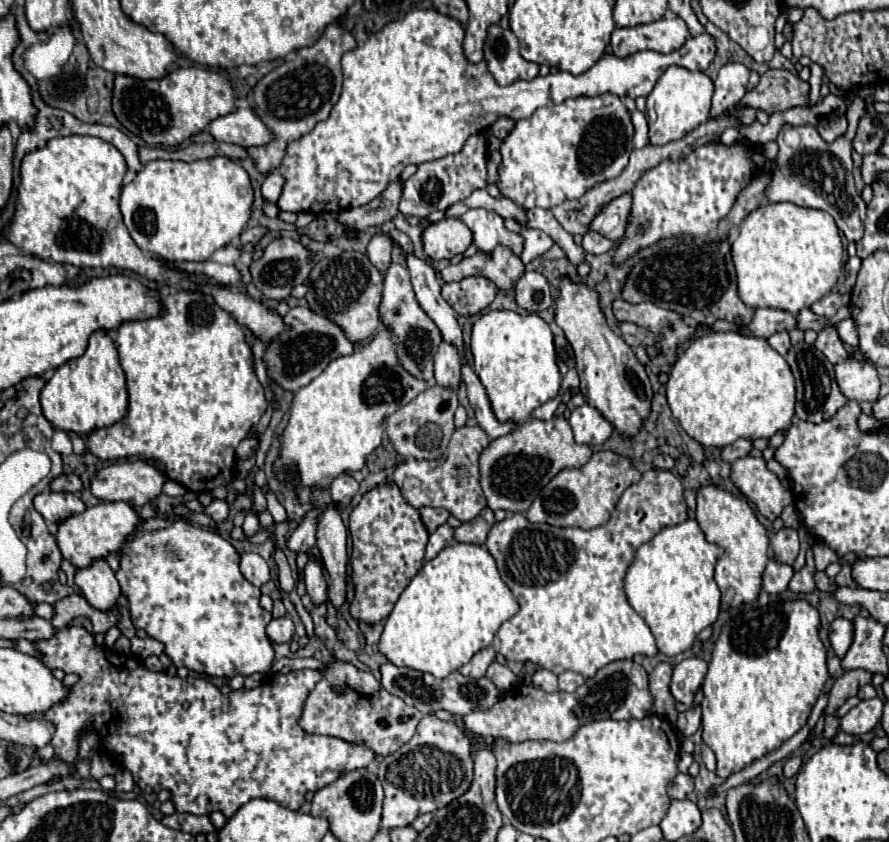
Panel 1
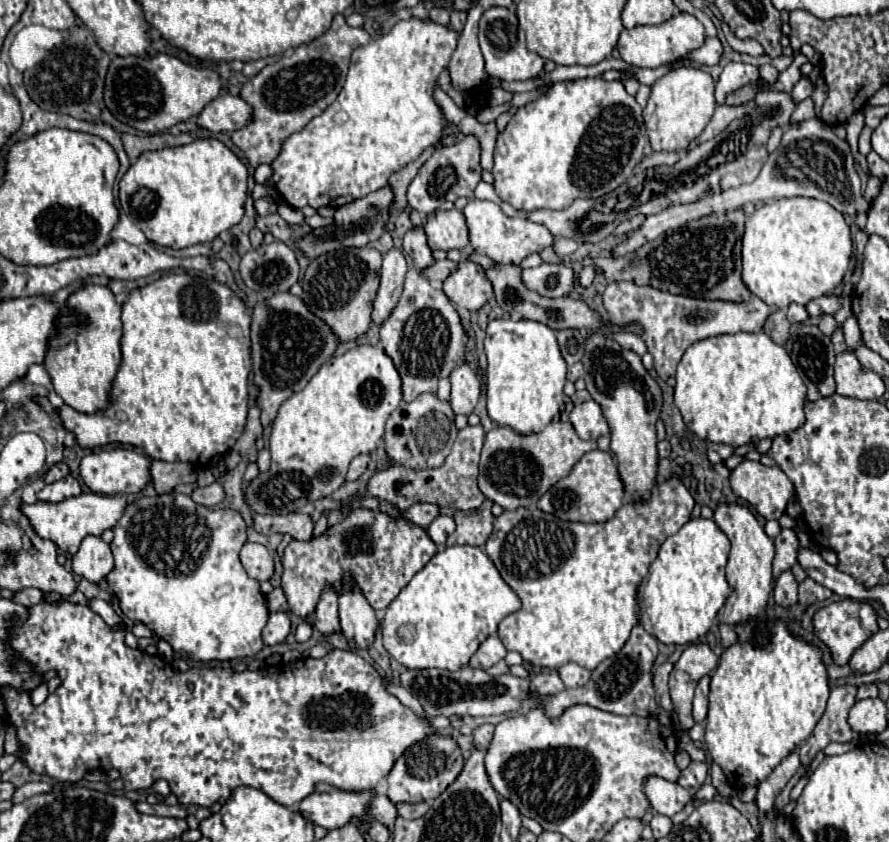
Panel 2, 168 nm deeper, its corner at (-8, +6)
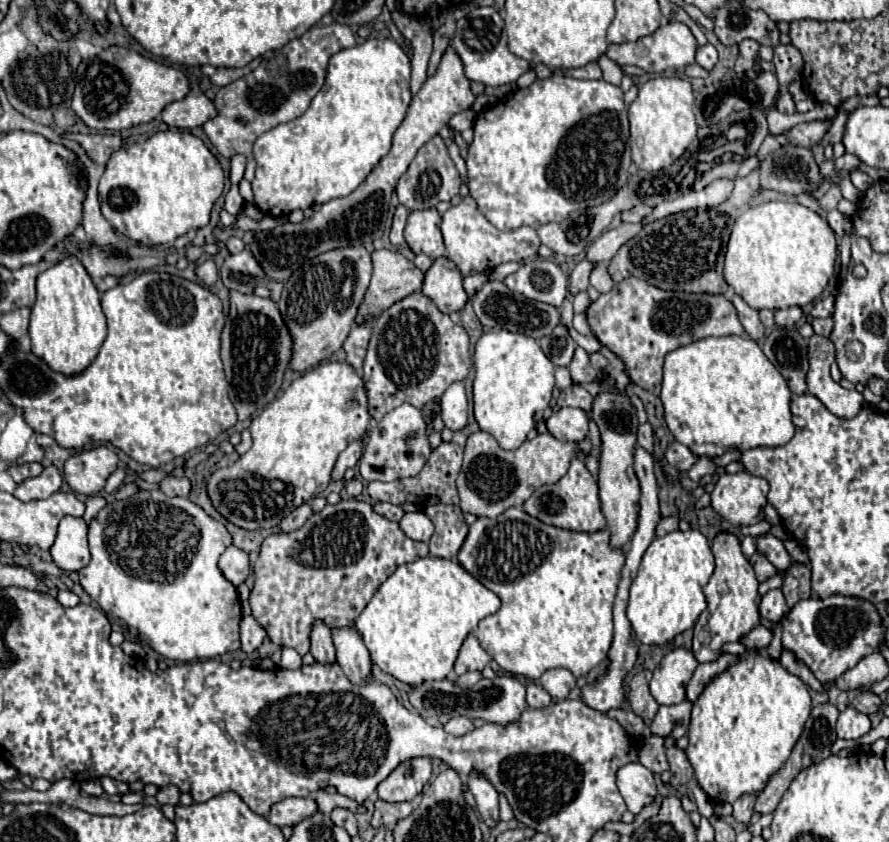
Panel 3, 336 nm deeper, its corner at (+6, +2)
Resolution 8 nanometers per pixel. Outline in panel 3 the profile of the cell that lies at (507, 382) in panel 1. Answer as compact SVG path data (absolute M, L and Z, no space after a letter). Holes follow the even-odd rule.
M491 330L475 344L475 380L473 380L473 412L479 428L489 432L501 448L517 450L535 426L533 414L551 402L555 386L555 366L541 352L537 340L507 330Z

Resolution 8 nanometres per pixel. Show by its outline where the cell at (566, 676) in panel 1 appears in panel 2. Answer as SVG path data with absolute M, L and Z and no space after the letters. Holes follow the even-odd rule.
M565 664L559 668L559 676L567 688L579 688L587 684L587 680L591 678L591 672L587 668L581 668L579 664Z

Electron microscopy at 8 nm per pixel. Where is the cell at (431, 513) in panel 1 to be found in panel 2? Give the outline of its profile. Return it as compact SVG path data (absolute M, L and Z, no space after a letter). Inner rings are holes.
M413 504L409 510L407 510L407 518L423 528L427 532L431 520L435 520L435 516L439 516L439 506L437 504Z

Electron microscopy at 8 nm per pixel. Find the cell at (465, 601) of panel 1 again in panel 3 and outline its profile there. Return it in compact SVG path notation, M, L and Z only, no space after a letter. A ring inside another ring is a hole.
M427 556L427 558L419 558L417 562L409 562L409 564L399 566L399 568L393 572L393 576L389 576L389 578L377 588L377 592L373 594L373 598L369 600L369 604L365 606L365 610L355 618L353 628L361 634L365 646L367 646L367 650L369 650L369 654L371 654L373 664L377 664L385 674L391 674L391 676L397 678L399 682L409 684L409 686L417 686L419 682L425 682L425 680L443 680L443 678L449 678L449 676L453 674L453 664L455 664L457 652L459 652L463 640L467 638L467 634L477 628L479 620L483 620L483 618L489 616L489 614L495 614L495 612L499 610L499 606L501 606L501 600L499 600L491 590L487 590L479 580L475 580L469 572L465 572L465 570L459 566L457 560L445 560L445 558Z

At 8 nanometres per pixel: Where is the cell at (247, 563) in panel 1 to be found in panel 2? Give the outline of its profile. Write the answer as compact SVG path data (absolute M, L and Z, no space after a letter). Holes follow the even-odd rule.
M247 542L241 548L241 564L247 570L247 574L259 582L269 580L275 572L275 562L273 554L263 546L263 544L253 544Z

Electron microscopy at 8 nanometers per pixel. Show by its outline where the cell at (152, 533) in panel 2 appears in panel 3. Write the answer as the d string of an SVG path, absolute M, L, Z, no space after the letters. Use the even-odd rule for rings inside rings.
M159 488L139 490L131 498L109 502L91 520L91 562L77 574L83 590L103 608L103 612L125 622L129 634L141 644L151 646L157 654L181 662L217 658L241 648L239 596L235 586L225 580L217 566L217 560L227 546L231 546L231 534L227 528L207 516L189 498L167 498Z

